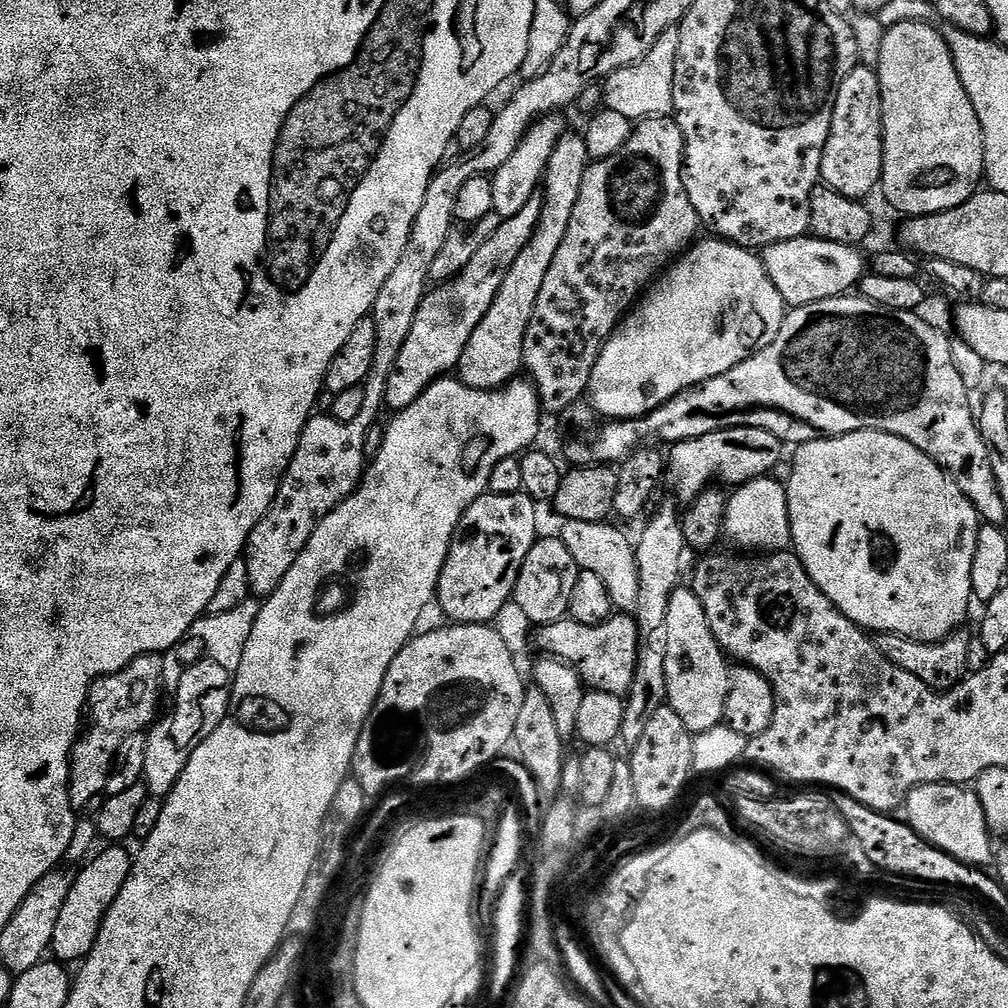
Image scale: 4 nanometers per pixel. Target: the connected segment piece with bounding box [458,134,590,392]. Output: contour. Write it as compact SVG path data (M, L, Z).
M565 134L556 144L542 181L544 205L538 226L526 244L526 250L522 250L514 266L510 266L510 274L506 274L490 310L486 310L486 318L478 322L474 334L470 334L470 342L466 342L466 350L462 350L458 378L466 386L483 392L495 392L521 375L526 330L530 326L538 294L542 291L542 282L550 270L550 262L554 262L554 254L558 254L558 246L562 246L562 238L566 238L566 230L570 230L570 218L574 218L574 206L578 206L582 178L589 163L583 135Z

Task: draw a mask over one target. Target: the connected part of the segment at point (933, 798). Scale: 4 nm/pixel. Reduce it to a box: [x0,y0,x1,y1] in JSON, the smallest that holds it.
[906,784,994,866]

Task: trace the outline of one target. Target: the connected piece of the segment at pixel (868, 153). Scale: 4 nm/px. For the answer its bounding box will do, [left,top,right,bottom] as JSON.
[820,66,884,201]

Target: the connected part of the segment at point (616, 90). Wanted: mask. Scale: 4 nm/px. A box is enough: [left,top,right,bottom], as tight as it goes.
[602,31,679,122]

